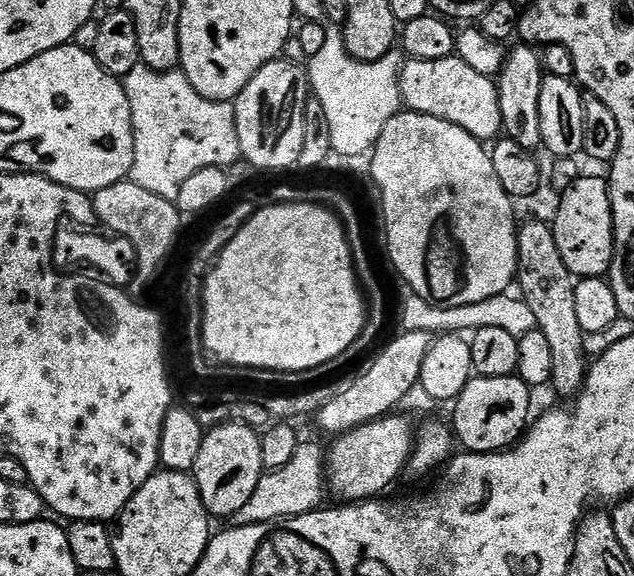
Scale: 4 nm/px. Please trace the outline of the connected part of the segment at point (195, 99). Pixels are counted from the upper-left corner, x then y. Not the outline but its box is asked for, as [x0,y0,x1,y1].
[122,62,241,202]

